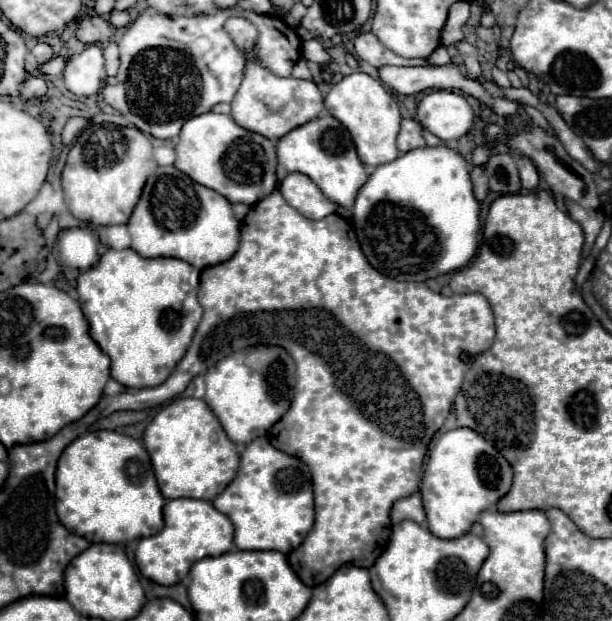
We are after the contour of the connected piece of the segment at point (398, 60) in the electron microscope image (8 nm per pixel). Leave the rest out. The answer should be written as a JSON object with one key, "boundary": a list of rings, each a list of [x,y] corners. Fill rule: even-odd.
{"boundary":[[[362,32],[362,34],[356,36],[354,50],[356,50],[356,56],[360,60],[364,60],[364,62],[368,62],[376,68],[386,66],[386,64],[394,64],[394,66],[428,66],[428,62],[424,58],[402,58],[402,56],[390,52],[370,32]]]}

